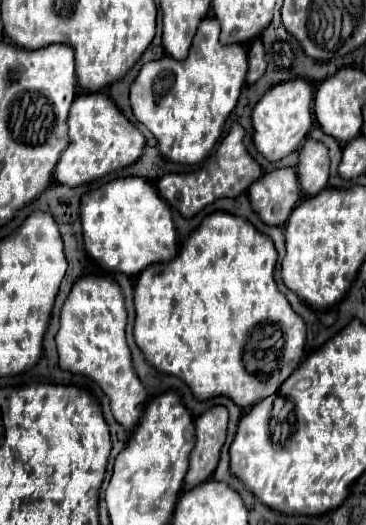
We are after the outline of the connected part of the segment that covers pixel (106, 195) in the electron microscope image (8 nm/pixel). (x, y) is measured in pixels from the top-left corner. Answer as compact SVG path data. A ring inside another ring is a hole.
M126 177L126 179L114 179L108 185L96 189L94 193L88 193L82 197L82 235L84 235L84 251L100 265L102 271L108 275L128 275L136 277L146 267L154 263L168 263L178 255L178 241L176 241L176 229L172 223L172 211L162 201L154 189L154 185L142 177Z

